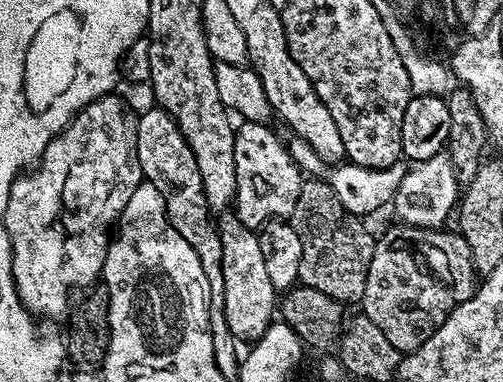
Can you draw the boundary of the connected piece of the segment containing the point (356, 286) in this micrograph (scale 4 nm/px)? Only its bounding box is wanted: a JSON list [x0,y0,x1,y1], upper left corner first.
[289,179,376,303]

